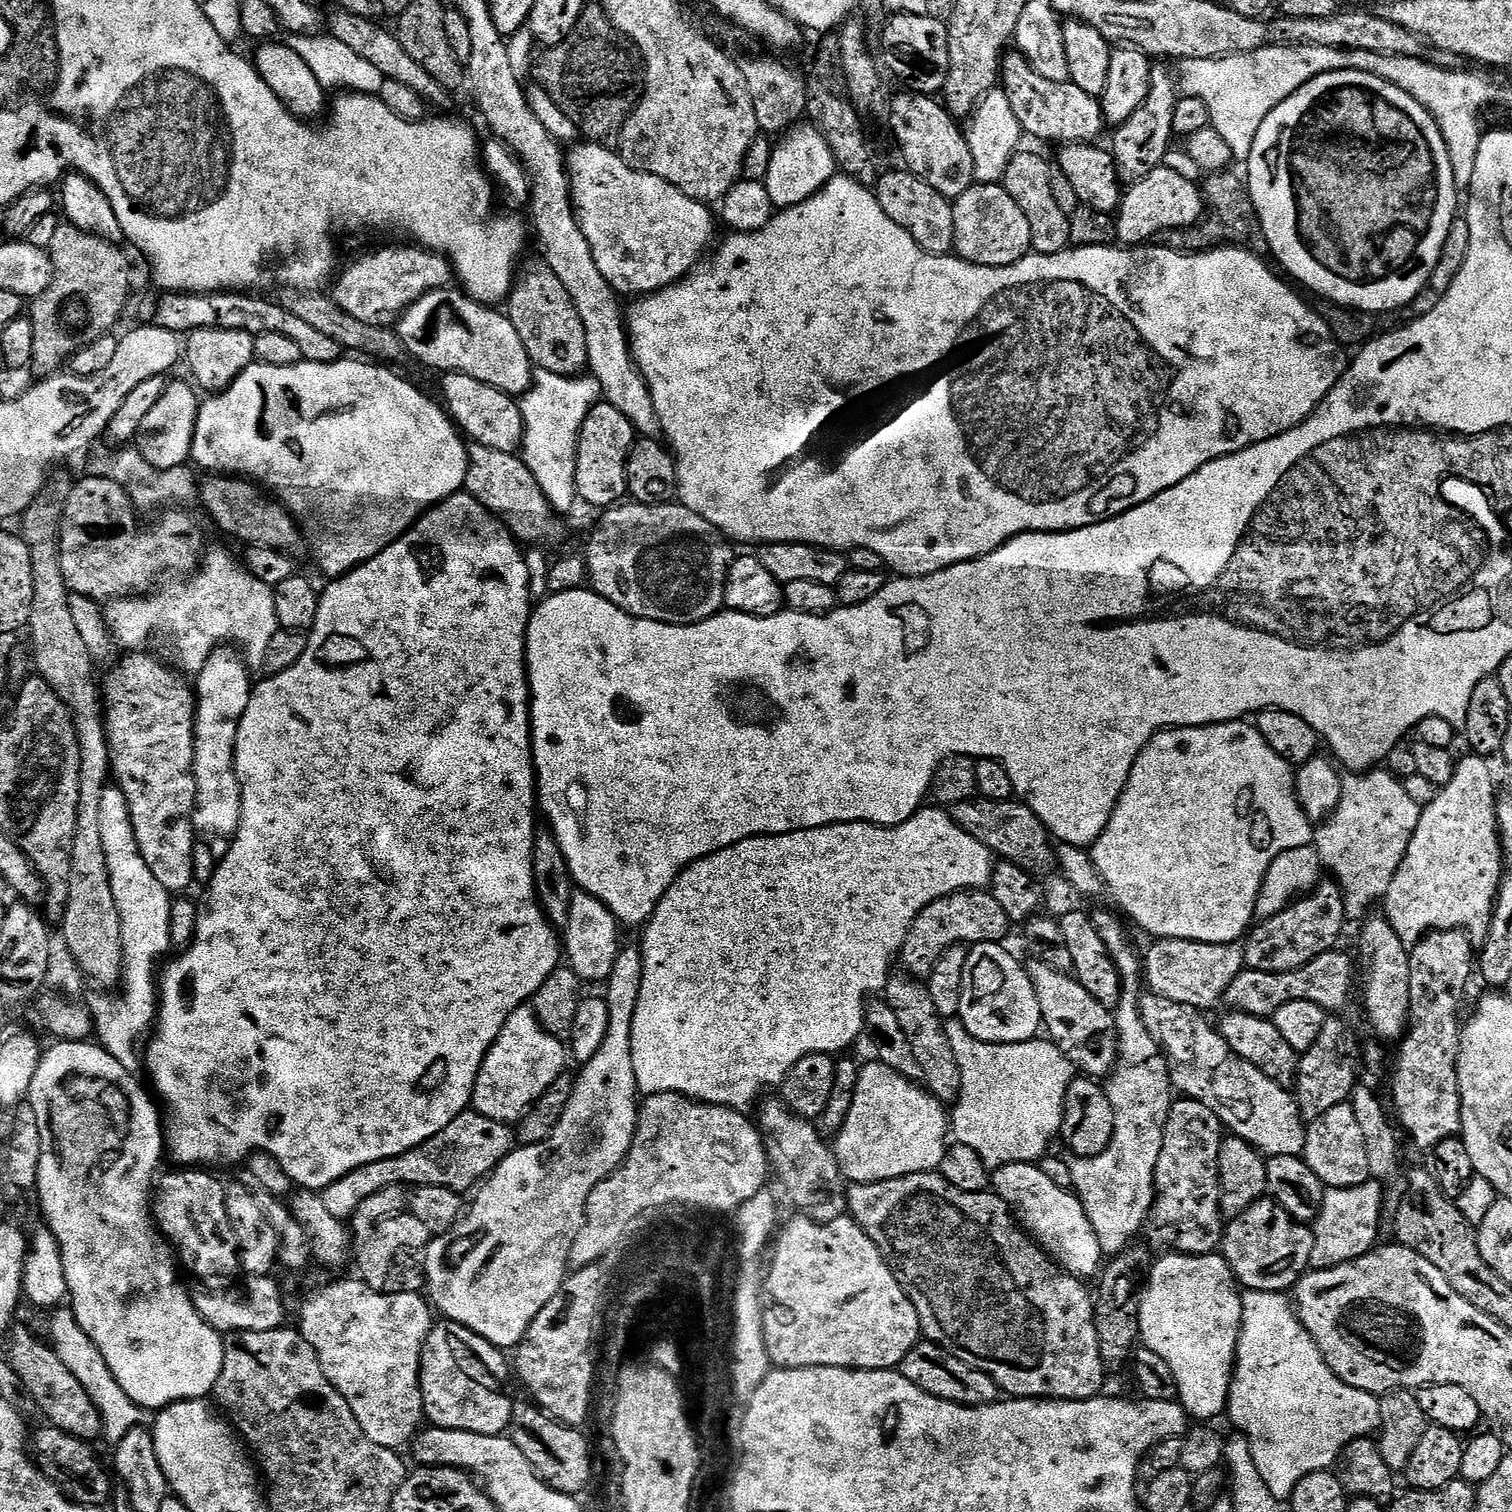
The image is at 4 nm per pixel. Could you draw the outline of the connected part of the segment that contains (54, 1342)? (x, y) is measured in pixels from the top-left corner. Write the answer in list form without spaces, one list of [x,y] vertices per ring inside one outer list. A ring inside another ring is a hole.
[[[58,1308],[51,1313],[50,1320],[50,1346],[58,1354],[58,1358],[65,1363],[66,1368],[78,1382],[82,1383],[83,1389],[90,1395],[99,1416],[103,1420],[103,1439],[109,1441],[109,1445],[115,1446],[119,1443],[129,1430],[136,1427],[147,1427],[154,1420],[153,1413],[149,1409],[141,1408],[133,1403],[125,1391],[118,1386],[117,1380],[110,1374],[105,1359],[101,1352],[94,1346],[92,1340],[82,1330],[77,1322],[76,1316],[70,1308]]]

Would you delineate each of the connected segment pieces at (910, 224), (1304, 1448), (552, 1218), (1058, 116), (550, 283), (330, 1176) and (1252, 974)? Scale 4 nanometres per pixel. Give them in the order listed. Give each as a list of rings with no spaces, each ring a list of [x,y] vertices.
[[[907,170],[888,172],[885,176],[883,173],[877,179],[874,191],[885,214],[898,222],[898,226],[902,226],[902,230],[906,230],[920,248],[936,256],[946,256],[953,251],[954,216],[949,197],[938,194],[934,186]]]
[[[1249,1289],[1241,1295],[1243,1302],[1243,1322],[1240,1325],[1239,1342],[1236,1344],[1236,1366],[1233,1369],[1231,1390],[1228,1392],[1228,1407],[1226,1416],[1232,1420],[1232,1425],[1237,1431],[1244,1433],[1251,1446],[1251,1457],[1254,1458],[1254,1466],[1258,1469],[1258,1474],[1266,1483],[1270,1494],[1281,1502],[1289,1501],[1292,1497],[1294,1486],[1309,1476],[1311,1473],[1327,1471],[1331,1469],[1339,1459],[1340,1453],[1344,1451],[1350,1441],[1365,1439],[1373,1435],[1379,1429],[1379,1399],[1375,1393],[1358,1390],[1356,1387],[1347,1386],[1328,1366],[1322,1358],[1321,1351],[1313,1342],[1312,1335],[1301,1326],[1301,1322],[1291,1301],[1283,1293],[1254,1291]]]
[[[625,947],[614,962],[614,970],[606,981],[606,1038],[602,1046],[598,1046],[598,1054],[583,1061],[581,1068],[584,1069],[581,1070],[576,1084],[574,1080],[571,1085],[564,1113],[560,1115],[556,1129],[550,1134],[550,1138],[546,1138],[546,1142],[513,1147],[512,1153],[492,1169],[487,1179],[479,1185],[475,1193],[476,1201],[469,1212],[467,1209],[459,1225],[462,1235],[472,1237],[457,1242],[456,1249],[452,1252],[453,1264],[448,1264],[447,1258],[440,1256],[428,1265],[423,1265],[431,1307],[443,1319],[453,1320],[474,1330],[474,1334],[486,1338],[486,1342],[498,1349],[515,1349],[537,1313],[544,1308],[546,1302],[550,1302],[550,1298],[554,1298],[554,1294],[558,1294],[564,1284],[566,1265],[569,1263],[568,1243],[573,1235],[574,1225],[581,1215],[584,1201],[600,1180],[607,1178],[620,1167],[631,1148],[638,1111],[638,1089],[632,1070],[630,1030],[641,980],[639,947]]]
[[[1019,50],[1011,51],[1003,53],[998,80],[1021,129],[1027,135],[1029,132],[1045,142],[1052,142],[1055,136],[1068,136],[1068,132],[1064,132],[1064,120],[1068,120],[1068,100],[1072,100],[1068,92],[1076,92],[1078,86],[1063,79],[1042,78],[1042,74],[1038,74],[1028,65],[1028,60]]]
[[[543,258],[526,260],[508,294],[506,314],[510,322],[514,322],[514,330],[518,330],[518,338],[522,338],[522,346],[526,346],[526,354],[537,369],[564,376],[581,375],[588,366],[582,318],[578,318],[578,310],[570,294],[566,294],[566,286],[558,282],[558,274],[550,270]]]
[[[461,490],[461,491],[459,491],[459,492],[457,492],[457,493],[456,493],[456,495],[455,495],[455,496],[447,496],[447,497],[446,497],[446,498],[445,498],[445,499],[444,499],[444,501],[443,501],[443,502],[441,502],[441,504],[436,504],[436,505],[435,505],[435,506],[433,506],[433,507],[432,507],[432,508],[429,508],[429,509],[428,509],[428,511],[427,511],[427,512],[425,512],[425,513],[424,513],[424,515],[423,515],[423,516],[421,516],[421,517],[420,517],[420,519],[419,519],[419,520],[417,520],[417,521],[416,521],[416,523],[415,523],[415,524],[413,524],[413,525],[412,525],[412,527],[411,527],[411,528],[409,528],[409,529],[408,529],[408,531],[407,531],[407,532],[403,532],[403,533],[402,533],[402,534],[401,534],[401,535],[400,535],[400,536],[399,536],[399,538],[398,538],[398,539],[397,539],[397,540],[396,540],[396,541],[395,541],[395,542],[394,542],[394,543],[392,543],[392,544],[388,544],[388,545],[386,545],[386,546],[385,546],[385,548],[384,548],[384,549],[383,549],[383,550],[381,550],[381,552],[380,552],[380,553],[378,553],[378,554],[377,554],[377,555],[376,555],[376,556],[375,556],[375,557],[374,557],[374,558],[370,558],[370,559],[369,559],[369,560],[368,560],[368,561],[366,561],[366,562],[365,562],[365,564],[360,564],[360,565],[359,565],[359,566],[358,566],[358,567],[356,567],[356,568],[354,568],[354,569],[352,569],[352,571],[350,571],[350,572],[347,572],[347,573],[346,573],[346,574],[345,574],[345,575],[344,575],[344,576],[337,576],[337,577],[335,577],[335,579],[333,579],[333,580],[332,580],[332,581],[331,581],[331,583],[329,583],[329,584],[332,584],[332,585],[330,585],[330,586],[329,586],[329,588],[328,588],[328,589],[326,589],[326,590],[325,590],[325,589],[323,589],[323,591],[321,591],[321,592],[320,592],[320,605],[319,605],[319,606],[318,606],[318,614],[317,614],[317,615],[316,615],[316,617],[315,617],[315,618],[314,618],[314,622],[313,622],[313,623],[312,623],[312,626],[311,626],[311,629],[310,629],[310,631],[309,631],[309,632],[308,632],[308,633],[307,633],[307,638],[308,638],[308,645],[307,645],[307,646],[306,646],[306,650],[305,650],[305,651],[304,651],[304,653],[303,653],[303,654],[302,654],[302,658],[298,658],[298,662],[294,662],[294,666],[290,666],[290,670],[286,670],[286,671],[285,671],[285,672],[279,672],[279,674],[278,674],[278,675],[277,675],[277,676],[268,676],[268,677],[267,677],[267,678],[264,678],[264,681],[262,681],[262,682],[261,682],[261,684],[260,684],[260,681],[259,681],[259,683],[257,683],[257,684],[256,684],[256,685],[255,685],[255,687],[253,687],[253,689],[252,689],[252,697],[251,697],[251,698],[250,698],[250,702],[249,702],[249,703],[248,703],[248,705],[247,705],[247,706],[246,706],[246,714],[242,714],[242,718],[241,718],[241,719],[240,719],[240,725],[239,725],[239,726],[238,726],[238,734],[237,734],[237,735],[236,735],[236,773],[237,773],[237,774],[238,774],[238,782],[239,782],[239,783],[240,783],[240,793],[241,793],[241,794],[242,794],[242,810],[241,810],[241,811],[240,811],[240,821],[239,821],[239,822],[238,822],[238,830],[237,830],[237,831],[236,831],[236,835],[235,835],[235,836],[233,836],[233,837],[232,837],[232,839],[231,839],[231,841],[230,841],[230,843],[229,843],[229,844],[228,844],[228,845],[227,845],[227,848],[226,848],[226,851],[228,851],[228,853],[226,853],[226,854],[225,854],[225,856],[224,856],[224,857],[222,857],[222,855],[221,855],[221,856],[220,856],[220,857],[219,857],[219,860],[218,860],[218,863],[217,863],[217,864],[216,864],[216,865],[215,865],[215,872],[214,872],[214,873],[213,873],[213,875],[212,875],[212,880],[211,880],[211,881],[209,881],[209,882],[208,882],[208,883],[207,883],[207,885],[206,885],[206,891],[208,891],[208,893],[206,893],[206,894],[205,894],[205,896],[204,896],[204,904],[203,904],[203,900],[202,900],[202,903],[201,903],[201,904],[200,904],[200,905],[199,905],[199,908],[198,908],[198,911],[197,911],[197,914],[196,914],[196,934],[195,934],[195,936],[193,936],[193,937],[192,937],[192,943],[191,943],[191,944],[189,944],[189,945],[188,945],[188,947],[187,947],[187,948],[185,948],[185,949],[183,949],[183,951],[181,951],[181,952],[180,952],[180,953],[179,953],[179,955],[177,955],[177,956],[180,956],[180,957],[178,957],[178,958],[177,958],[177,960],[172,960],[172,959],[169,959],[169,960],[168,960],[168,961],[167,961],[167,963],[168,963],[168,962],[169,962],[169,964],[168,964],[168,965],[166,965],[166,966],[165,966],[165,968],[164,968],[164,965],[163,965],[163,968],[162,968],[162,975],[161,975],[161,976],[160,976],[160,977],[159,977],[159,980],[158,980],[158,1015],[157,1015],[157,1017],[156,1017],[156,1019],[155,1019],[155,1021],[154,1021],[154,1031],[153,1031],[153,1032],[152,1032],[152,1033],[151,1033],[151,1036],[150,1036],[150,1039],[149,1039],[149,1040],[148,1040],[148,1041],[147,1041],[147,1044],[148,1044],[148,1043],[149,1043],[149,1044],[148,1044],[148,1048],[147,1048],[147,1044],[146,1044],[146,1051],[145,1051],[145,1052],[144,1052],[144,1053],[143,1053],[143,1056],[142,1056],[142,1060],[143,1060],[143,1063],[144,1063],[144,1064],[145,1064],[145,1065],[146,1065],[146,1076],[147,1076],[147,1072],[148,1072],[148,1076],[149,1076],[149,1078],[150,1078],[150,1079],[152,1079],[152,1084],[153,1084],[153,1086],[154,1086],[154,1087],[156,1087],[156,1092],[157,1092],[157,1094],[158,1094],[158,1095],[160,1095],[160,1096],[161,1096],[161,1098],[162,1098],[162,1099],[164,1099],[164,1108],[165,1108],[165,1110],[166,1110],[166,1111],[168,1111],[168,1140],[167,1140],[167,1136],[166,1136],[166,1152],[167,1152],[167,1155],[168,1155],[168,1152],[169,1152],[169,1154],[170,1154],[170,1155],[172,1155],[172,1156],[173,1156],[173,1158],[174,1158],[174,1159],[176,1159],[176,1160],[177,1160],[177,1162],[178,1162],[178,1163],[180,1163],[180,1164],[177,1164],[177,1165],[180,1165],[180,1166],[212,1166],[212,1165],[208,1165],[208,1164],[234,1164],[234,1163],[236,1163],[236,1162],[237,1162],[237,1161],[238,1161],[238,1160],[240,1160],[240,1162],[244,1162],[244,1161],[247,1161],[247,1159],[248,1159],[248,1157],[249,1157],[249,1156],[251,1156],[251,1155],[252,1155],[252,1153],[253,1153],[253,1152],[265,1152],[265,1153],[266,1153],[266,1154],[270,1154],[270,1155],[271,1155],[271,1156],[273,1156],[273,1158],[275,1158],[275,1160],[276,1160],[276,1161],[277,1161],[277,1162],[278,1162],[278,1166],[279,1166],[279,1167],[280,1167],[280,1168],[281,1168],[281,1170],[283,1170],[283,1171],[284,1171],[284,1173],[286,1173],[286,1175],[287,1175],[287,1176],[288,1176],[288,1178],[289,1178],[289,1181],[291,1181],[291,1183],[292,1183],[292,1184],[293,1184],[293,1185],[296,1185],[296,1186],[299,1186],[299,1187],[300,1187],[300,1188],[301,1188],[301,1189],[313,1189],[313,1190],[323,1190],[323,1188],[325,1188],[325,1187],[326,1187],[326,1186],[330,1186],[330,1182],[334,1182],[334,1181],[335,1181],[335,1180],[337,1180],[337,1179],[338,1179],[338,1178],[342,1178],[342,1177],[343,1177],[343,1176],[344,1176],[344,1175],[345,1175],[345,1174],[346,1174],[346,1173],[347,1173],[347,1172],[352,1172],[352,1171],[353,1171],[353,1170],[355,1170],[355,1169],[356,1169],[356,1168],[361,1168],[361,1167],[362,1167],[362,1166],[366,1166],[366,1165],[367,1165],[367,1164],[369,1164],[369,1163],[370,1163],[370,1162],[378,1162],[378,1161],[379,1161],[379,1160],[389,1160],[389,1159],[390,1159],[390,1158],[394,1158],[394,1157],[395,1157],[395,1156],[400,1156],[400,1155],[402,1155],[402,1153],[403,1153],[403,1152],[408,1152],[408,1151],[409,1151],[409,1150],[410,1150],[410,1149],[411,1149],[411,1148],[417,1148],[417,1146],[418,1146],[418,1145],[419,1145],[419,1144],[421,1144],[421,1143],[422,1143],[422,1142],[426,1142],[426,1141],[427,1141],[427,1140],[429,1140],[429,1139],[430,1139],[430,1138],[434,1138],[434,1134],[438,1134],[438,1133],[439,1133],[439,1132],[440,1132],[440,1131],[441,1131],[441,1130],[442,1130],[442,1129],[444,1129],[444,1128],[445,1128],[445,1127],[446,1127],[446,1126],[448,1126],[448,1125],[449,1125],[449,1124],[450,1124],[450,1122],[452,1122],[452,1121],[453,1121],[453,1120],[454,1120],[454,1118],[455,1118],[455,1117],[456,1117],[456,1116],[457,1116],[457,1115],[458,1115],[458,1114],[459,1114],[459,1112],[463,1112],[463,1111],[465,1111],[465,1109],[467,1109],[467,1108],[468,1108],[468,1107],[469,1107],[469,1105],[471,1105],[471,1103],[472,1103],[472,1087],[473,1087],[473,1086],[474,1086],[474,1082],[475,1082],[475,1081],[476,1081],[476,1075],[477,1075],[477,1074],[478,1074],[478,1070],[479,1070],[479,1069],[480,1069],[480,1067],[481,1067],[481,1066],[482,1066],[482,1062],[483,1062],[483,1061],[484,1061],[484,1055],[486,1055],[486,1053],[488,1053],[488,1048],[489,1048],[489,1046],[490,1046],[490,1045],[491,1045],[491,1044],[492,1044],[492,1043],[494,1043],[494,1042],[495,1042],[495,1040],[496,1040],[496,1039],[497,1039],[497,1038],[498,1038],[498,1034],[499,1034],[499,1033],[500,1033],[500,1031],[501,1031],[501,1030],[502,1030],[502,1026],[503,1026],[503,1025],[504,1025],[504,1023],[505,1023],[505,1022],[506,1022],[506,1018],[507,1018],[507,1017],[508,1017],[508,1016],[509,1016],[509,1014],[510,1014],[510,1013],[511,1013],[511,1012],[513,1012],[513,1010],[515,1010],[515,1009],[516,1009],[516,1008],[518,1008],[518,1007],[521,1007],[521,1006],[524,1006],[524,1005],[527,1005],[527,1004],[528,1004],[528,1003],[529,1003],[529,1001],[531,1001],[531,999],[532,999],[532,997],[533,997],[533,996],[535,996],[535,994],[536,994],[536,992],[537,992],[537,990],[539,990],[539,989],[540,989],[540,987],[541,987],[541,986],[543,986],[543,984],[544,984],[544,983],[545,983],[545,982],[546,982],[546,978],[550,978],[550,974],[551,974],[551,973],[552,973],[552,972],[553,972],[553,971],[554,971],[554,970],[555,970],[555,969],[556,969],[556,968],[559,968],[559,967],[561,967],[561,964],[562,964],[562,940],[561,940],[561,937],[560,937],[560,936],[559,936],[559,935],[558,935],[558,932],[557,932],[557,929],[556,929],[556,932],[555,932],[555,930],[554,930],[554,929],[552,929],[552,924],[553,924],[553,921],[552,921],[552,920],[551,920],[551,919],[549,919],[549,917],[547,917],[547,916],[545,916],[545,915],[544,915],[544,912],[543,912],[543,910],[542,910],[542,909],[540,909],[540,901],[539,901],[539,900],[537,900],[537,899],[536,899],[536,883],[535,883],[535,882],[534,882],[534,870],[533,870],[533,869],[532,869],[532,847],[533,847],[533,846],[534,846],[534,842],[535,842],[535,841],[536,841],[536,830],[537,830],[537,827],[538,827],[538,821],[536,821],[536,816],[537,816],[537,817],[538,817],[538,797],[537,797],[537,795],[536,795],[536,769],[535,769],[535,768],[533,768],[533,767],[532,767],[532,722],[531,722],[531,719],[530,719],[530,693],[529,693],[529,691],[528,691],[528,670],[527,670],[527,667],[526,667],[526,657],[525,657],[525,654],[524,654],[524,647],[525,647],[525,646],[526,646],[526,642],[527,642],[527,641],[528,641],[528,620],[529,620],[529,618],[531,618],[531,617],[532,617],[532,609],[533,609],[533,607],[534,607],[534,599],[533,599],[533,598],[532,598],[532,596],[531,596],[531,594],[530,594],[530,586],[529,586],[529,585],[528,585],[528,578],[527,578],[527,570],[526,570],[526,562],[525,562],[525,561],[524,561],[524,555],[525,555],[525,553],[524,553],[524,552],[523,552],[523,551],[522,551],[522,548],[521,548],[521,550],[520,550],[520,548],[519,548],[519,547],[520,547],[520,548],[521,548],[521,545],[520,545],[520,544],[519,544],[519,543],[518,543],[518,541],[517,541],[517,539],[516,539],[516,537],[515,537],[515,536],[513,536],[513,535],[512,535],[512,533],[511,533],[511,532],[509,532],[509,530],[508,530],[508,527],[506,527],[506,525],[504,525],[504,524],[503,524],[503,523],[502,523],[502,522],[501,522],[501,521],[500,521],[500,520],[497,520],[497,519],[496,519],[496,517],[495,517],[495,516],[493,516],[493,515],[492,515],[492,513],[491,513],[491,512],[488,512],[488,511],[486,511],[486,509],[485,509],[485,508],[484,508],[484,507],[483,507],[483,506],[482,506],[482,505],[480,505],[480,504],[479,504],[479,503],[478,503],[478,501],[477,501],[477,500],[475,500],[475,499],[474,499],[474,497],[473,497],[473,496],[470,496],[470,495],[468,495],[468,493],[467,493],[467,492],[465,492],[465,491],[463,491],[463,490]]]
[[[1340,950],[1318,954],[1306,966],[1298,966],[1290,972],[1264,972],[1260,968],[1248,968],[1238,973],[1223,994],[1223,1003],[1233,1012],[1245,1012],[1270,1018],[1285,1002],[1309,1000],[1320,1008],[1340,1008],[1348,1000],[1348,987],[1354,982],[1354,968]]]

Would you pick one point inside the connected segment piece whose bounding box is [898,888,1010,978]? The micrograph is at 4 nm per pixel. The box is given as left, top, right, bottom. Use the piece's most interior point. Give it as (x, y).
(972, 916)

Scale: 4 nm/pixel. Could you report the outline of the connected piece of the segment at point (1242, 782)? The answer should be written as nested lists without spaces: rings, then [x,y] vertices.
[[[1229,720],[1227,724],[1203,724],[1200,728],[1170,728],[1156,733],[1148,745],[1140,751],[1140,756],[1128,775],[1124,793],[1116,801],[1106,830],[1091,845],[1093,863],[1104,880],[1104,887],[1116,899],[1116,904],[1137,924],[1145,928],[1152,938],[1192,939],[1204,943],[1234,943],[1249,931],[1253,923],[1253,904],[1259,896],[1267,868],[1276,856],[1295,847],[1306,847],[1314,840],[1314,824],[1303,812],[1296,796],[1296,778],[1293,765],[1282,759],[1258,734],[1251,723]]]

